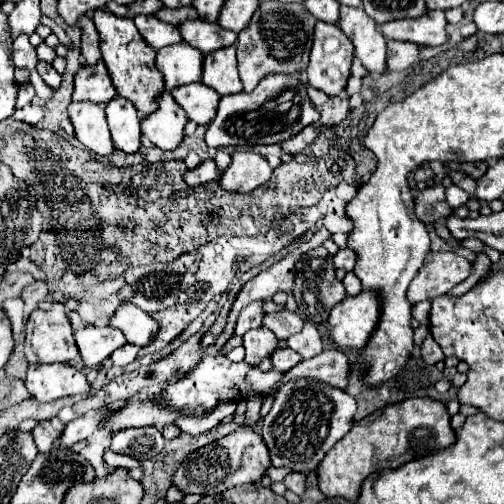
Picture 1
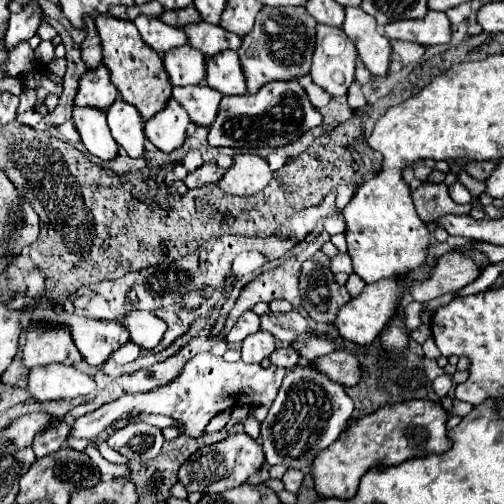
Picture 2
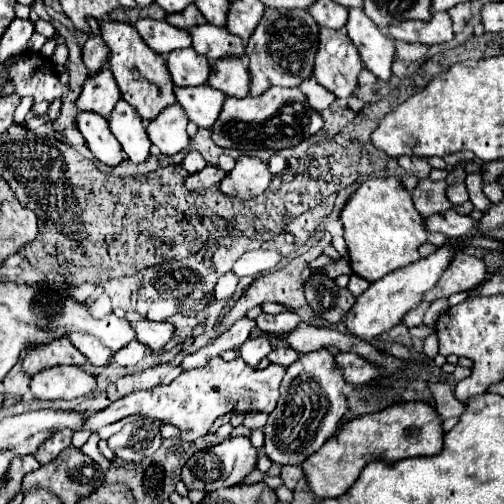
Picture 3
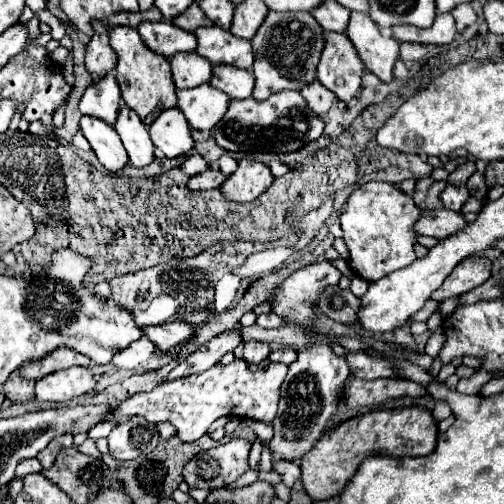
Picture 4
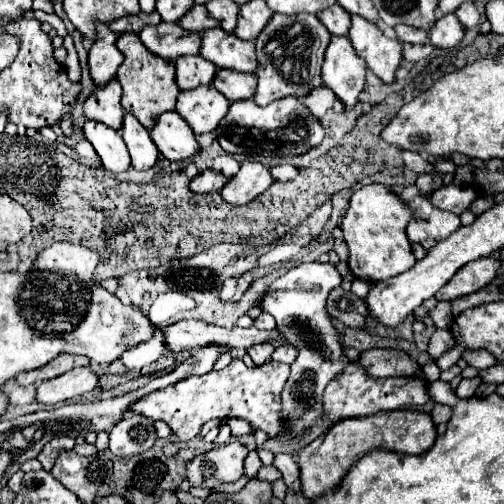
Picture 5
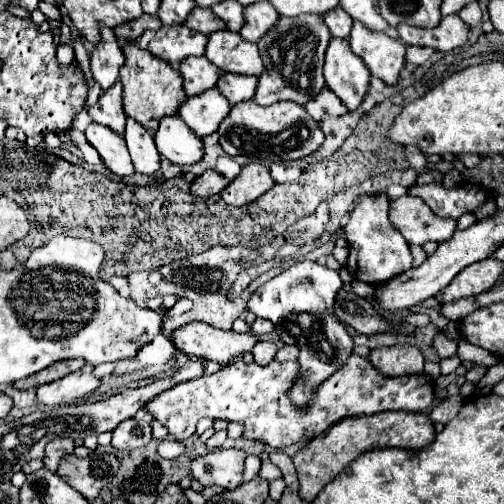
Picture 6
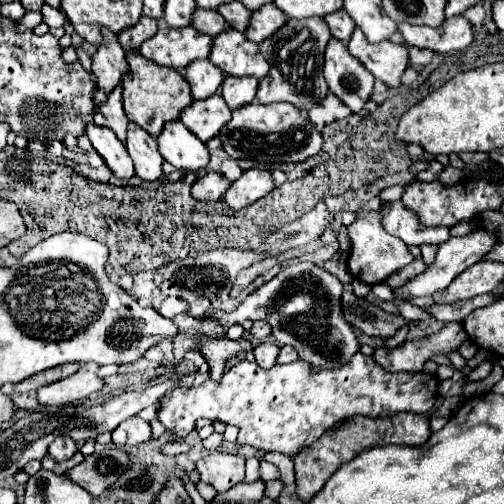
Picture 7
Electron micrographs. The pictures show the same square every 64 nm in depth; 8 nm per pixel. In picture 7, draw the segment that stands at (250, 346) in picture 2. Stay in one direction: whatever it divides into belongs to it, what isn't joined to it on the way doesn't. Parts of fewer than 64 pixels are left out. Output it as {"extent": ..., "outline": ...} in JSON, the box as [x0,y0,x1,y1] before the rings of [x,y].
{"extent":[254,340,278,368],"outline":[[[266,340],[266,342],[260,342],[256,348],[254,348],[254,356],[256,356],[256,362],[262,366],[262,368],[272,368],[276,364],[276,356],[278,356],[278,344],[272,342],[272,340]]]}

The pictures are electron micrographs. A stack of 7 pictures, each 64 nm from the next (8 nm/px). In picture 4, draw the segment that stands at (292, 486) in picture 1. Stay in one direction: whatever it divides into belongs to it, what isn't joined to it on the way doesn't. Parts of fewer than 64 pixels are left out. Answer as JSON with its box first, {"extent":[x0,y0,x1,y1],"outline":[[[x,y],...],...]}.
{"extent":[274,460,300,488],"outline":[[[278,460],[274,464],[274,470],[282,476],[282,482],[292,488],[294,482],[300,478],[300,466],[296,462],[286,462],[286,460]]]}

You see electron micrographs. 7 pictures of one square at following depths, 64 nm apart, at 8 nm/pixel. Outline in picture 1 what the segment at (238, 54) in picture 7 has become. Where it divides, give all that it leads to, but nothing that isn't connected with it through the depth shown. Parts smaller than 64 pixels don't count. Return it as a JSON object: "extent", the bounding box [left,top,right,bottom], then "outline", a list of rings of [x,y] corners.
{"extent":[178,20,236,54],"outline":[[[186,20],[178,26],[184,42],[194,46],[196,50],[208,54],[224,46],[232,46],[236,42],[236,34],[230,30],[220,28],[216,22],[204,22],[204,20]]]}

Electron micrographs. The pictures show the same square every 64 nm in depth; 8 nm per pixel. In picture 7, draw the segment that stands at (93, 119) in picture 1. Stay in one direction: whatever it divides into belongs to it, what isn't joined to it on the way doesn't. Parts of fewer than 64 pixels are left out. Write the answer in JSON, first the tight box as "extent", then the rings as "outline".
{"extent":[86,124,134,178],"outline":[[[88,124],[86,126],[86,136],[90,138],[94,150],[104,158],[108,168],[116,174],[116,178],[134,176],[132,158],[128,156],[126,146],[110,128],[100,128],[96,124]]]}

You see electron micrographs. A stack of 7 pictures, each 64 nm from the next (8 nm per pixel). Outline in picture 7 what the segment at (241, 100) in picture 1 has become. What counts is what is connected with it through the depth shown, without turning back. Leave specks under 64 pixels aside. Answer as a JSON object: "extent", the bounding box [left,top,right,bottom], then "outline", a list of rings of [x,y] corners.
{"extent":[218,102,324,164],"outline":[[[252,102],[244,108],[236,108],[232,110],[230,122],[220,130],[218,136],[230,158],[246,158],[260,164],[302,162],[318,154],[324,142],[316,126],[294,104],[286,102],[274,102],[268,106]]]}

